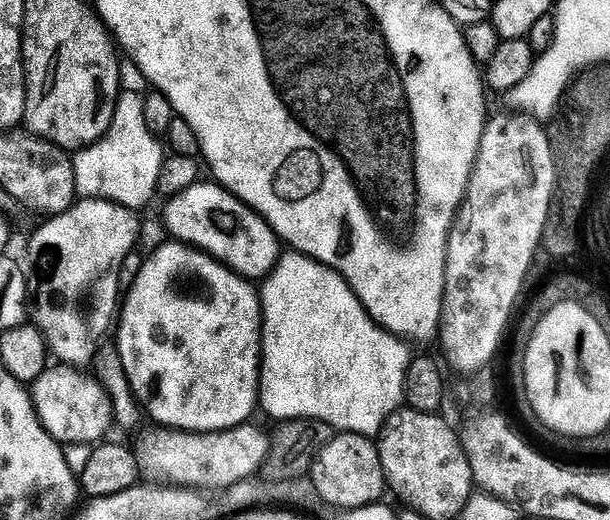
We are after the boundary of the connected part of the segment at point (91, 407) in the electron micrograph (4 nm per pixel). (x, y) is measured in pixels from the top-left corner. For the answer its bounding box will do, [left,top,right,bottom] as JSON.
[32,366,115,445]

